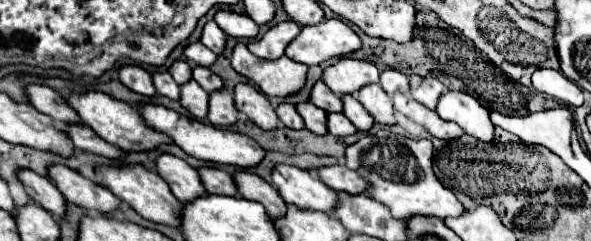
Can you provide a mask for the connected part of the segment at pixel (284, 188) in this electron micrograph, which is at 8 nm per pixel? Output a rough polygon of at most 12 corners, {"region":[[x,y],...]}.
{"region":[[278,163],[270,183],[288,205],[326,213],[336,191]]}

